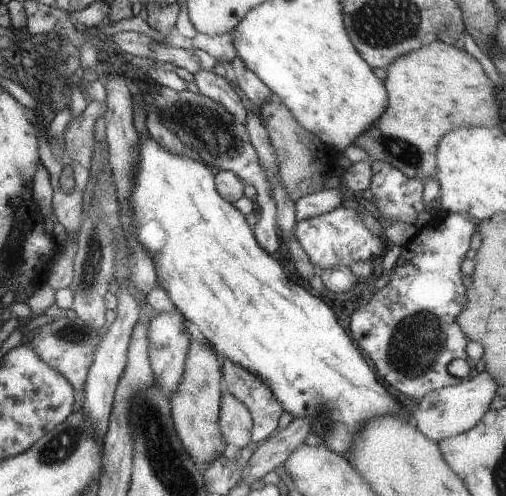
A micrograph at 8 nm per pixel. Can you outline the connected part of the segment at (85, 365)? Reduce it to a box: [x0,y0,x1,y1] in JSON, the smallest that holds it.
[25,322,97,411]

